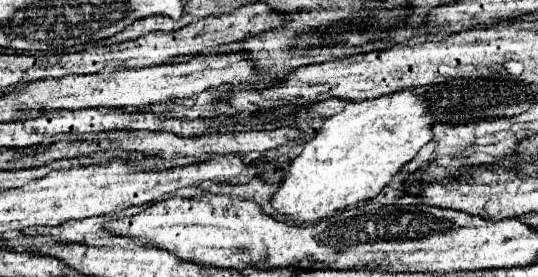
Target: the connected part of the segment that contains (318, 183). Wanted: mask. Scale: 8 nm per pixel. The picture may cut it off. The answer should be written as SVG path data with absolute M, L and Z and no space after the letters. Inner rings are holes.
M401 90L373 100L347 102L343 112L327 118L325 124L317 130L315 138L305 142L303 152L291 162L291 170L287 172L281 188L273 196L273 208L295 220L313 222L333 216L337 210L343 210L347 206L373 200L391 182L391 178L407 162L411 162L427 142L433 140L433 130L431 130L433 118L425 98L427 96L417 90Z

